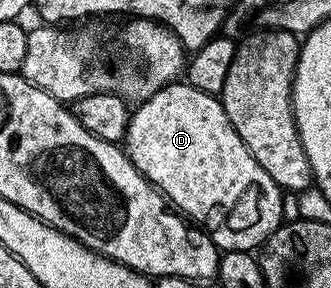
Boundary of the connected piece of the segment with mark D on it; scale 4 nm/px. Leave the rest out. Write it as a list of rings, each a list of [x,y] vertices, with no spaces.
[[[186,82],[166,84],[132,111],[121,144],[135,169],[188,221],[202,228],[216,249],[251,252],[263,245],[284,223],[283,189],[257,166],[257,158],[249,154],[237,130],[233,130],[233,122],[229,122],[229,114],[225,114],[219,96],[211,96]]]

